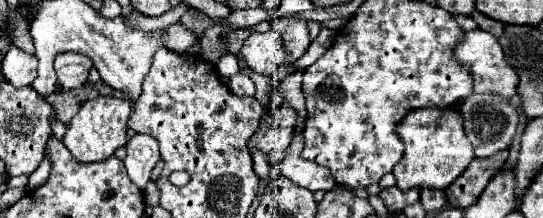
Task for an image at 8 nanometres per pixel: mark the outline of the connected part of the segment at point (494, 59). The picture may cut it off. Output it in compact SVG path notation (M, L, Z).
M480 28L464 32L464 38L454 48L454 58L460 64L470 68L470 74L472 74L472 80L474 80L474 92L492 92L494 90L494 92L500 92L500 96L508 96L508 98L512 98L516 94L518 76L506 64L502 48L492 34L480 30Z

